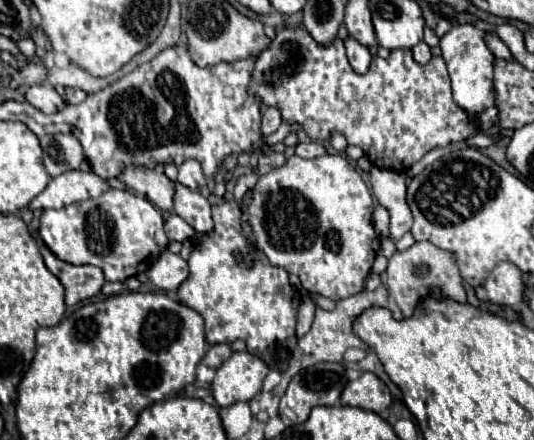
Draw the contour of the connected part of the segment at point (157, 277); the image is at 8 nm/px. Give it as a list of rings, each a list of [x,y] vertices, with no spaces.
[[[163,250],[153,268],[147,272],[149,280],[159,288],[159,290],[177,290],[179,284],[189,276],[189,266],[187,262],[179,256],[173,254],[171,250]]]

